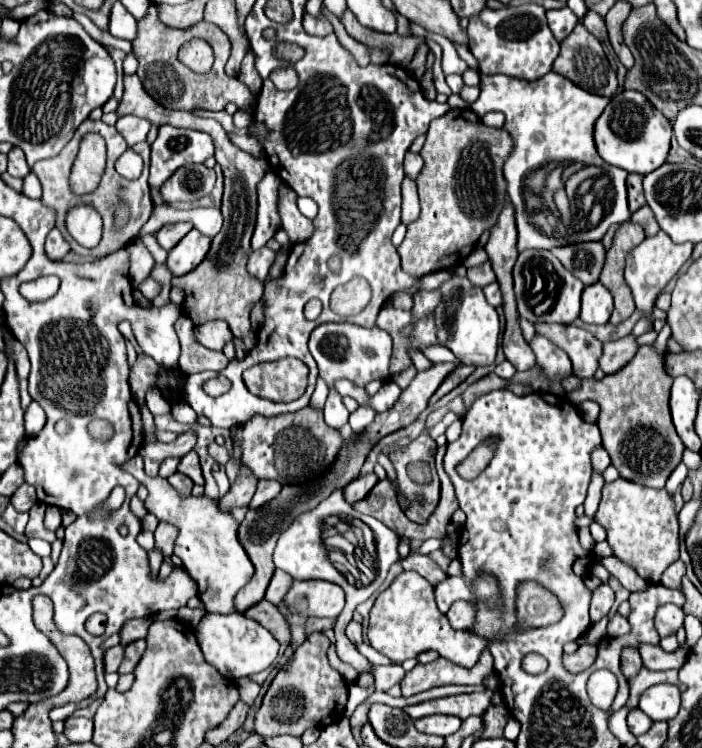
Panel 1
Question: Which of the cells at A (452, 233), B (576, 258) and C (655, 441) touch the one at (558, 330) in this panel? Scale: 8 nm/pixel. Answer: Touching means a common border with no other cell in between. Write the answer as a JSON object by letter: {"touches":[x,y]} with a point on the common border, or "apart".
{"A":"apart","B":"apart","C":{"touches":[586,378]}}

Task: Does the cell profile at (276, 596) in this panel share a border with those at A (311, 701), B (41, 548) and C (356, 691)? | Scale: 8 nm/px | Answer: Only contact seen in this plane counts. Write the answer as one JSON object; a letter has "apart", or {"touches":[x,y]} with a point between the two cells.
{"A":"apart","B":"apart","C":"apart"}

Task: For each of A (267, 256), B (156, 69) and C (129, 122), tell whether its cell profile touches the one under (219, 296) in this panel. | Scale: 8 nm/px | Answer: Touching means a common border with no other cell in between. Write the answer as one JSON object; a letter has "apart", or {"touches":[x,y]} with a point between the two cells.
{"A":{"touches":[249,271]},"B":{"touches":[155,99]},"C":{"touches":[138,116]}}

